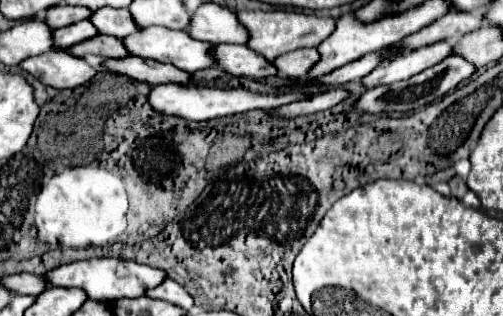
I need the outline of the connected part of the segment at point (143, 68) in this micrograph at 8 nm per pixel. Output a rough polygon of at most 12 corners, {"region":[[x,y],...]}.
{"region":[[132,57],[102,59],[112,73],[158,85],[188,85],[186,71],[174,65]]}

